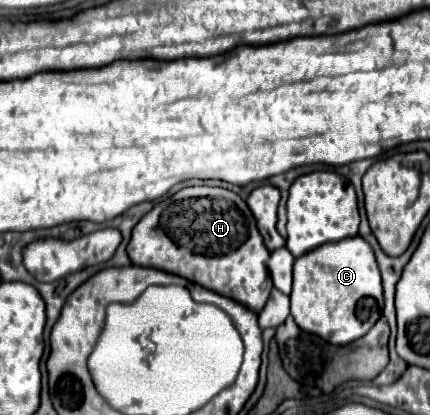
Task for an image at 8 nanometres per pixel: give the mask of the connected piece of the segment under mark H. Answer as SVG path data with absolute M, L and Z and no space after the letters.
M188 187L158 201L132 229L126 251L134 265L176 273L242 303L254 313L264 309L272 291L266 269L270 251L256 229L256 219L244 199L222 187Z

